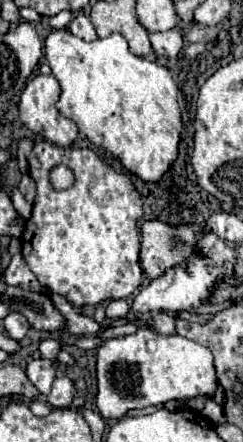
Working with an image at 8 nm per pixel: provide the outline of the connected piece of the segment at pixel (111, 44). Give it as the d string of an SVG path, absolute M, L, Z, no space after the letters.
M53 30L45 40L45 58L53 70L53 76L61 84L57 110L73 120L79 126L79 132L85 134L95 146L119 160L127 172L135 174L143 182L159 182L177 160L183 126L177 101L180 91L169 70L149 62L147 58L131 54L127 40L121 34L85 42L73 36L69 30Z

